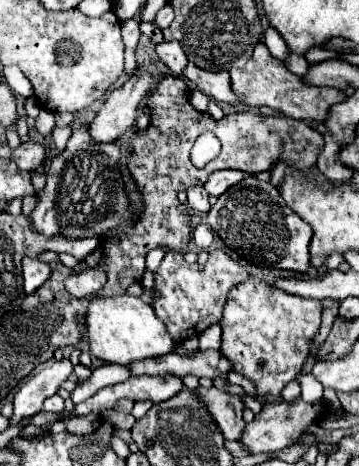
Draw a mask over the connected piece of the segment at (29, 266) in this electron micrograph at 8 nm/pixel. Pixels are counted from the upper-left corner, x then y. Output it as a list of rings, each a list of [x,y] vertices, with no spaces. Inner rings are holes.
[[[24,258],[22,260],[22,272],[24,272],[24,290],[26,294],[32,294],[38,290],[48,278],[50,278],[50,266],[38,262],[36,258]]]

